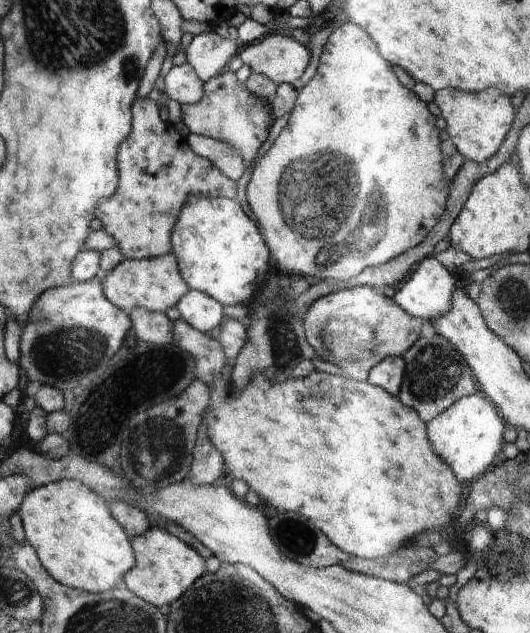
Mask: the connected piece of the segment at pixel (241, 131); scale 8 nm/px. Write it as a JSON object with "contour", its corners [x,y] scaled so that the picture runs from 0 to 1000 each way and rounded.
{"contour":[[[430,109],[385,131],[385,148],[374,161],[342,166],[342,190],[368,213],[436,227],[453,239],[464,262],[479,253],[517,194],[508,158],[475,148]]]}

